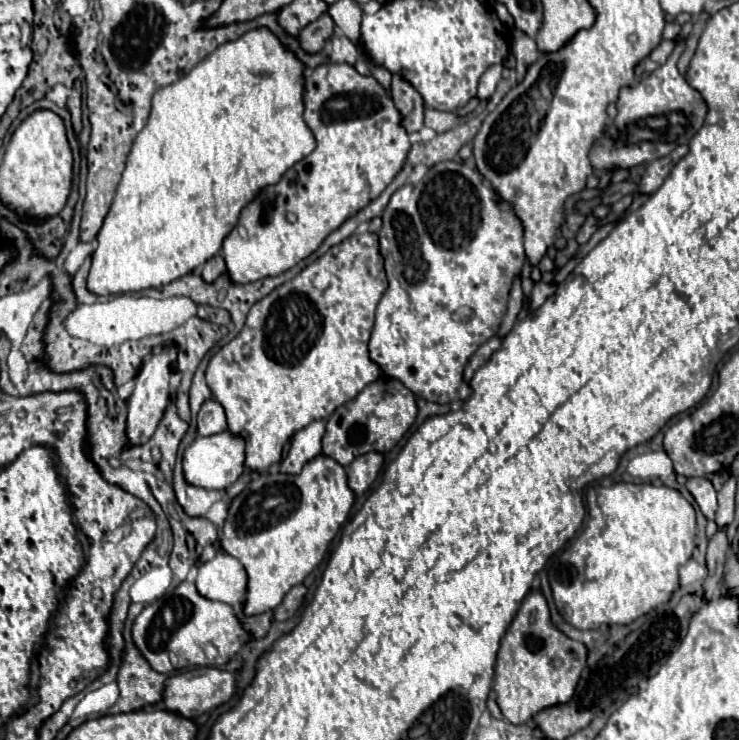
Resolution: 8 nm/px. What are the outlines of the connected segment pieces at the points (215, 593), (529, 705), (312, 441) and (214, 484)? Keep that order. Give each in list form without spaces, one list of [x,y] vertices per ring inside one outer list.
[[[218,552],[214,560],[198,566],[196,590],[208,600],[224,604],[240,604],[246,594],[246,570],[228,554]]]
[[[530,592],[514,616],[498,650],[496,702],[504,718],[512,724],[524,724],[544,708],[570,702],[580,674],[586,668],[586,658],[588,650],[582,642],[568,638],[552,626],[550,610],[542,592]]]
[[[316,420],[310,426],[296,432],[292,438],[290,450],[280,464],[280,472],[298,474],[306,462],[316,458],[322,452],[322,434],[324,434],[322,420]]]
[[[228,430],[206,438],[194,438],[194,442],[186,448],[182,456],[182,470],[184,480],[192,486],[200,486],[206,490],[226,490],[244,472],[244,442]]]

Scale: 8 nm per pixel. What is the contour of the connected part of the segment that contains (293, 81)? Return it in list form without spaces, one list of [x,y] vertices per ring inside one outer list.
[[[262,28],[262,30],[250,30],[242,38],[218,46],[216,48],[216,66],[212,64],[212,54],[210,54],[194,70],[190,70],[190,74],[182,76],[180,80],[176,80],[174,84],[170,84],[166,88],[160,88],[154,94],[152,114],[130,148],[126,168],[122,172],[122,180],[118,184],[116,196],[114,196],[110,210],[104,218],[104,224],[96,236],[98,248],[92,254],[92,266],[90,266],[88,282],[86,282],[90,292],[94,292],[98,296],[110,296],[110,294],[124,294],[124,292],[140,292],[146,288],[162,288],[180,276],[190,274],[192,270],[196,270],[198,266],[202,266],[206,260],[210,260],[212,256],[216,256],[220,252],[222,238],[226,238],[226,234],[236,226],[242,206],[246,206],[246,202],[250,202],[250,198],[254,198],[262,186],[278,182],[278,178],[282,178],[282,174],[290,166],[294,166],[294,162],[302,160],[306,154],[310,154],[314,150],[314,136],[312,136],[310,128],[306,126],[306,122],[302,122],[302,72],[304,72],[302,62],[294,54],[290,54],[276,40],[276,36],[270,34],[270,30]]]

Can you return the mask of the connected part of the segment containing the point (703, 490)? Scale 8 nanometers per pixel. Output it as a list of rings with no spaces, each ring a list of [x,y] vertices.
[[[704,477],[690,478],[686,482],[686,488],[694,496],[694,500],[696,500],[700,512],[706,516],[706,520],[712,520],[716,506],[718,506],[716,504],[716,490],[714,490],[712,482]]]

